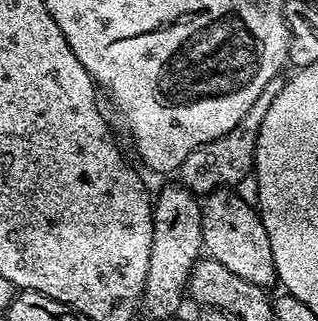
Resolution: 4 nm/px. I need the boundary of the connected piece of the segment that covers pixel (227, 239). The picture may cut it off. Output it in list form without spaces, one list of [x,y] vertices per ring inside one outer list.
[[[220,188],[203,199],[201,230],[203,249],[211,259],[262,289],[275,287],[278,275],[272,258],[272,242],[268,242],[268,230],[264,230],[257,207],[244,202],[234,190]]]

